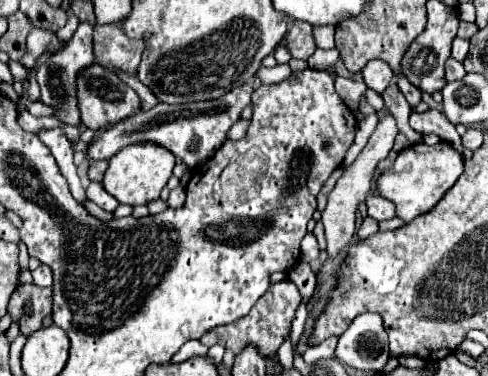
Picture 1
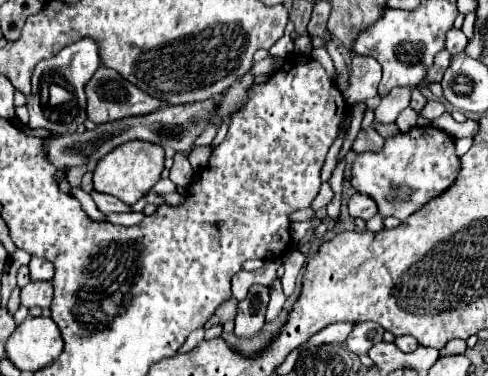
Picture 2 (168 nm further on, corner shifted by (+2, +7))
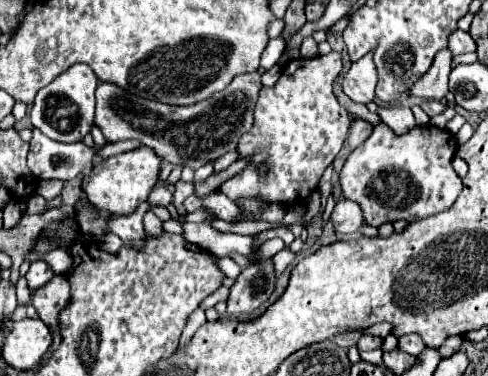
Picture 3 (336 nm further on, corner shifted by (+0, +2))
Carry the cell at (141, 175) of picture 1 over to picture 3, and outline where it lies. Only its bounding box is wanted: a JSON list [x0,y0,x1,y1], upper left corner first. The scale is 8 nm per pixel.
[82,146,162,214]

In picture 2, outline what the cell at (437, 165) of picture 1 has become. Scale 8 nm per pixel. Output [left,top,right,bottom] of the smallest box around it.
[350,125,460,221]

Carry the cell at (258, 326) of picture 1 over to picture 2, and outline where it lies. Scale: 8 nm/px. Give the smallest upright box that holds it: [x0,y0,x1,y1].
[204,299,236,329]

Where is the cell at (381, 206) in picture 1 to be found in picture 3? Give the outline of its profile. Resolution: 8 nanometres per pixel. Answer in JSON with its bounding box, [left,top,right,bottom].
[332,200,366,234]

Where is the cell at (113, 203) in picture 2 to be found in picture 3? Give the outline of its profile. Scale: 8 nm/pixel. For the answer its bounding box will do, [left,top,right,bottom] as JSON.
[108,202,150,246]

